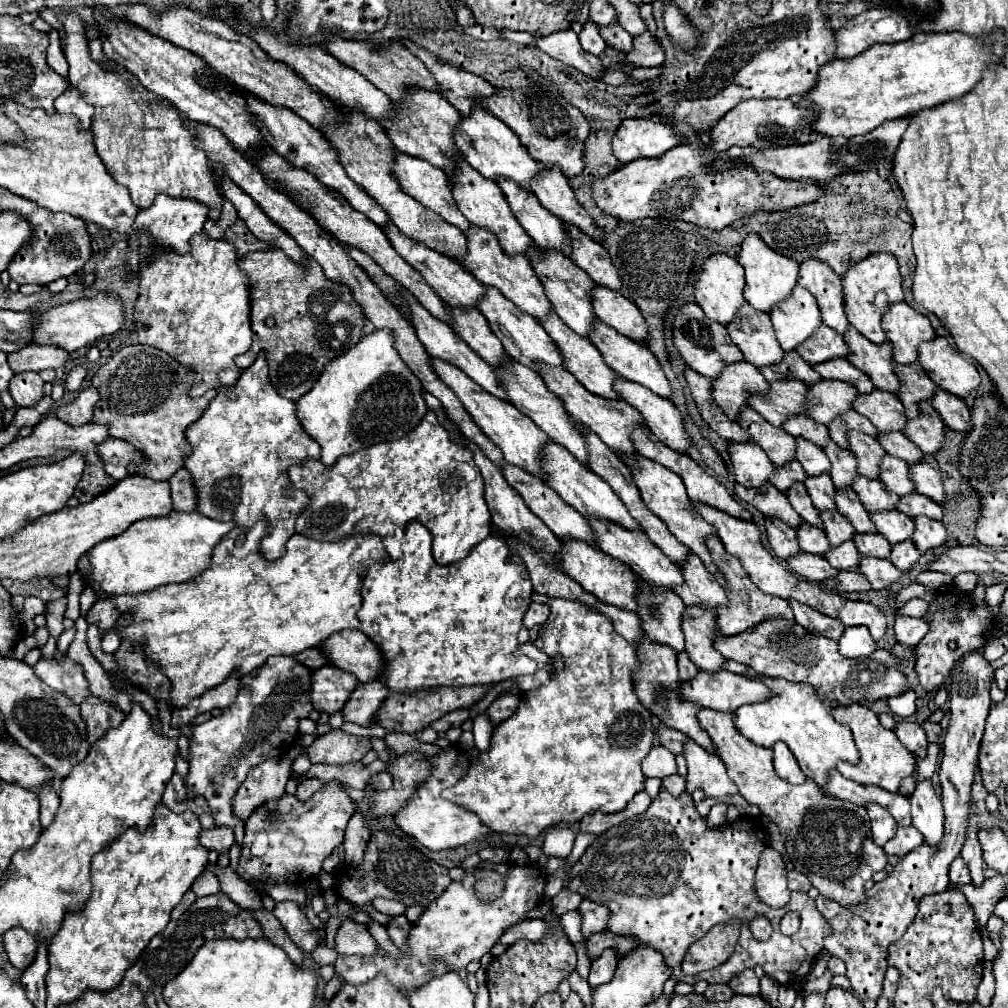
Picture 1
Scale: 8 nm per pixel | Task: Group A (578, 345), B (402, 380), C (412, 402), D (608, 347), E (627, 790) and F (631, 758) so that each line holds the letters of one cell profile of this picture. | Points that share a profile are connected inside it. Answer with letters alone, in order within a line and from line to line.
A
B C
D
E F

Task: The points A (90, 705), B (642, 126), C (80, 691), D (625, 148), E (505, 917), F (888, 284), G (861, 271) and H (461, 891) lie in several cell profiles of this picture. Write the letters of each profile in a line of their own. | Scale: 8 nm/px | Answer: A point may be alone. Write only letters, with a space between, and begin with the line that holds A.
A
B D
C
E H
F G

